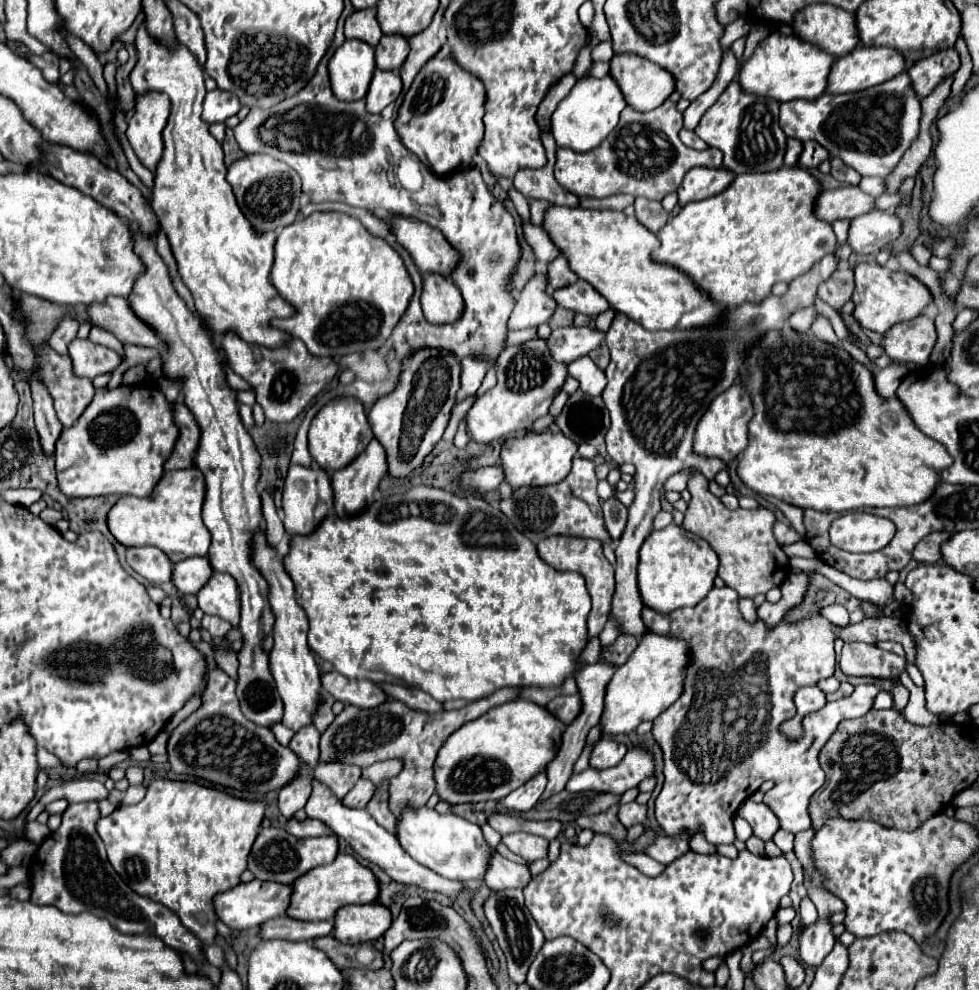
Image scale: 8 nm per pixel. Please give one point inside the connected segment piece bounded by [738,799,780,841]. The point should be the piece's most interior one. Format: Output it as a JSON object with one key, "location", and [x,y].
{"location":[764,822]}

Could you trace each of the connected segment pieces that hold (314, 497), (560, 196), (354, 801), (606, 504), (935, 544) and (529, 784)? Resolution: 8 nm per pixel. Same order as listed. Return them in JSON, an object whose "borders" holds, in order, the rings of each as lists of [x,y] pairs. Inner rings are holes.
{"borders":[[[[290,465],[288,477],[284,481],[282,491],[282,509],[284,509],[284,529],[290,537],[294,535],[310,535],[318,529],[320,521],[332,511],[332,487],[330,487],[330,475],[322,471],[320,467],[302,467],[302,465]]],[[[542,131],[542,143],[546,149],[548,163],[542,169],[522,169],[514,177],[514,187],[526,197],[526,199],[544,199],[552,205],[562,207],[580,207],[580,201],[576,195],[562,189],[554,179],[554,159],[556,159],[556,141],[550,131]]],[[[360,779],[354,785],[354,789],[342,799],[342,803],[346,803],[346,807],[350,807],[350,809],[366,809],[368,801],[372,799],[372,789],[374,789],[374,785],[370,781]]],[[[604,499],[602,501],[602,511],[604,511],[604,523],[614,539],[618,539],[624,531],[626,525],[626,507],[618,499]]],[[[934,531],[926,535],[912,553],[912,559],[918,563],[938,563],[940,561],[940,545],[950,537],[946,531]]],[[[542,771],[542,773],[536,773],[530,781],[526,781],[510,795],[506,795],[502,799],[502,805],[514,811],[526,811],[540,799],[540,795],[544,793],[544,787],[546,787],[546,773]]]]}

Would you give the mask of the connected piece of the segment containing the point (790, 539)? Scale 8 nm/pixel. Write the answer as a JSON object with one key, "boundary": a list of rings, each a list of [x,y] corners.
{"boundary":[[[780,521],[774,523],[774,537],[776,537],[776,541],[778,541],[780,545],[788,545],[788,543],[794,543],[794,541],[800,539],[800,535],[798,535],[790,525],[780,523]]]}

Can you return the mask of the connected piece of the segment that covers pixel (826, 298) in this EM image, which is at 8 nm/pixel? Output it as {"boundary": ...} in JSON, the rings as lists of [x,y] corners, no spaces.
{"boundary":[[[840,265],[840,269],[818,289],[818,297],[834,309],[840,309],[854,291],[854,271],[848,265]]]}

